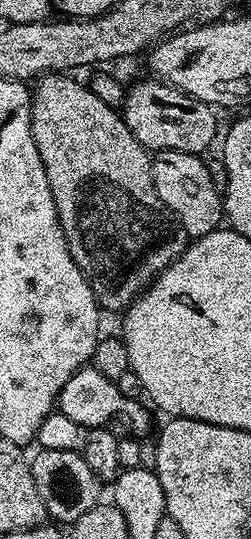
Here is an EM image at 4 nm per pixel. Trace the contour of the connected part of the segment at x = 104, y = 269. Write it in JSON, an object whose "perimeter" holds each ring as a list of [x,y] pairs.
{"perimeter":[[[50,73],[36,80],[31,95],[33,136],[45,166],[57,216],[69,242],[69,252],[87,277],[98,304],[106,312],[124,312],[187,246],[185,230],[155,193],[153,160],[144,145],[127,129],[122,112],[95,97],[92,86],[76,83],[65,73]]]}

